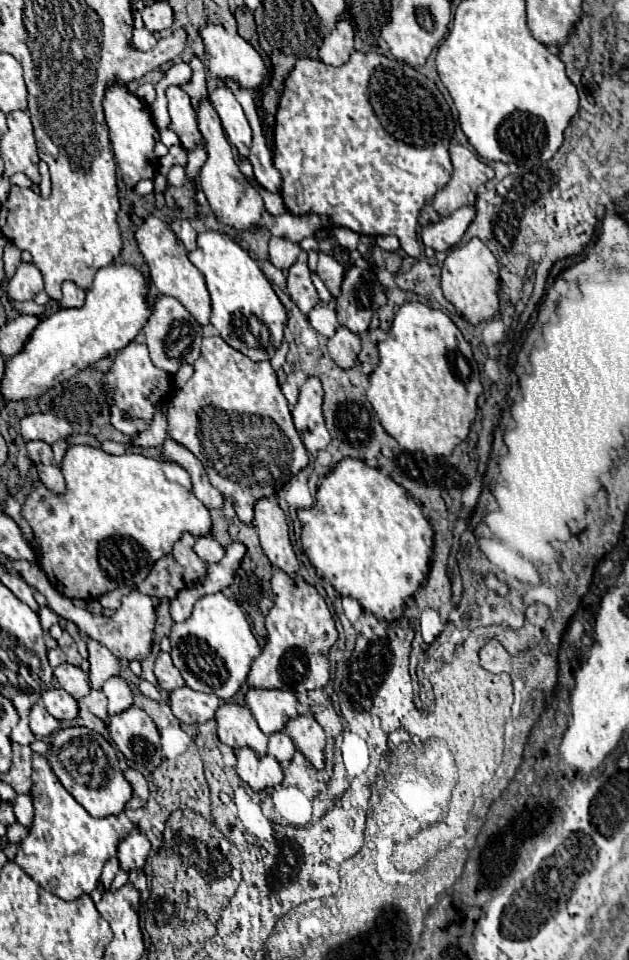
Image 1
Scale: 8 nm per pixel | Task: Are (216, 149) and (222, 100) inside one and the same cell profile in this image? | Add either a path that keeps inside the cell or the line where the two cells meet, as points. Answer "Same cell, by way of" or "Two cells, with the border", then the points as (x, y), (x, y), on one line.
Two cells, with the border (208, 98), (212, 102), (217, 114), (219, 114), (224, 133), (230, 145), (232, 145)

